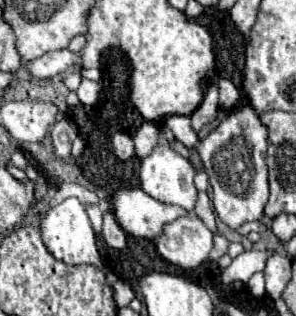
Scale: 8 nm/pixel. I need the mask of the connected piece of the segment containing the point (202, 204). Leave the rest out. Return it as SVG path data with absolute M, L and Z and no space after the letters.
M198 191L198 197L196 197L196 205L194 205L194 213L204 221L204 225L216 233L216 223L214 223L214 213L212 213L212 207L210 207L210 199L204 191Z

